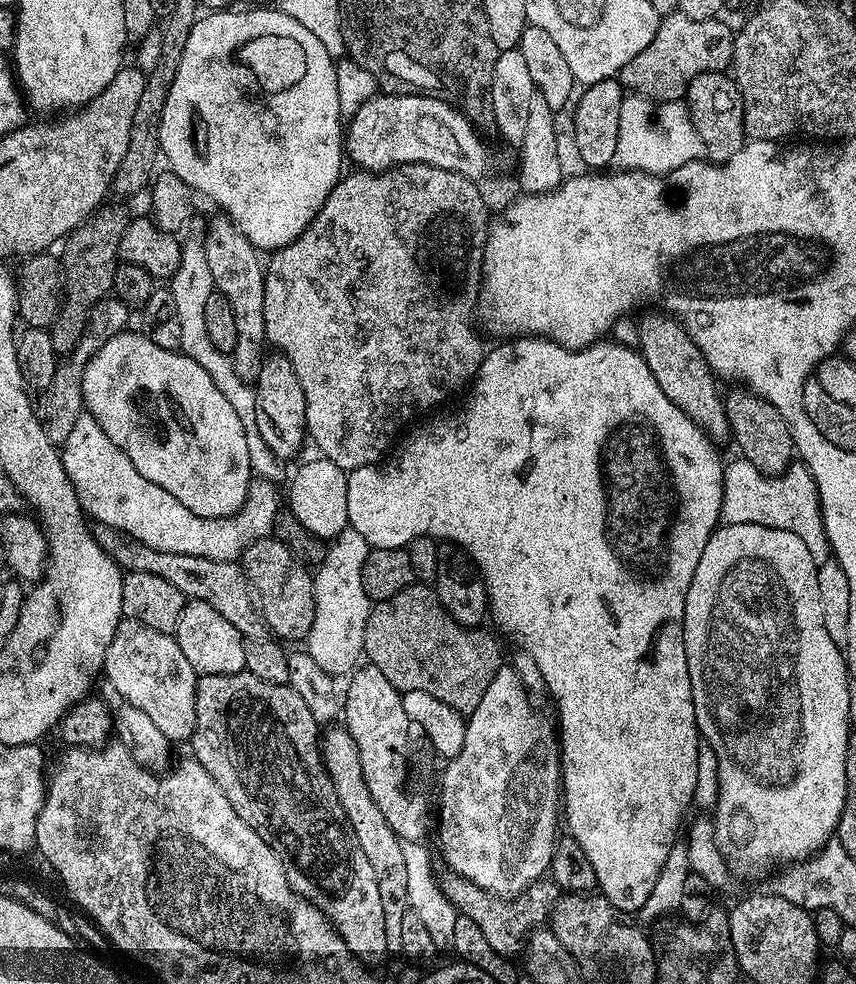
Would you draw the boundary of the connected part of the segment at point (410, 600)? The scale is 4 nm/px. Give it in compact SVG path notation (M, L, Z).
M413 582L406 590L371 605L369 620L366 622L363 655L367 663L386 674L390 686L394 686L400 693L425 691L467 718L474 710L478 710L478 702L482 702L490 682L494 682L494 674L498 674L502 667L500 644L490 633L484 631L483 627L467 628L454 622L446 606L442 606L435 587L424 582Z

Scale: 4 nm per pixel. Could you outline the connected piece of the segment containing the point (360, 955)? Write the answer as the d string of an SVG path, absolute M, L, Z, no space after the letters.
M366 859L361 861L354 870L356 878L352 884L340 884L332 892L328 892L328 902L320 907L320 911L327 916L333 928L346 942L358 960L363 960L369 966L376 966L383 956L389 955L386 946L386 918L382 910L382 897L378 894L378 882L374 882L374 866Z

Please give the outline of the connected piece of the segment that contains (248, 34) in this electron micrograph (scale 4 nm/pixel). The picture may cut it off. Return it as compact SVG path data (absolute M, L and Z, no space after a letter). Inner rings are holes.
M279 7L252 8L249 12L232 12L233 10L209 11L201 15L190 30L190 38L186 38L186 50L182 50L182 62L178 62L178 74L174 74L174 82L170 82L170 90L166 94L166 106L162 106L160 119L160 150L163 159L168 159L167 167L182 182L186 182L193 193L209 196L217 204L219 211L239 224L242 234L250 238L250 242L258 250L275 250L284 248L304 233L306 226L322 210L330 190L342 178L340 167L346 164L346 128L342 123L342 113L338 106L338 78L336 77L336 60L326 54L326 46L302 26L290 14L281 12Z

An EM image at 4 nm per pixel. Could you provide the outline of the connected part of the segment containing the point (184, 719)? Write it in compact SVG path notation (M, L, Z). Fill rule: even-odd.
M121 619L118 630L106 650L102 672L106 679L114 684L122 698L131 706L142 710L168 740L191 741L196 721L194 702L198 673L190 666L190 662L186 662L186 654L182 654L182 646L178 646L175 635L159 632L137 620Z

